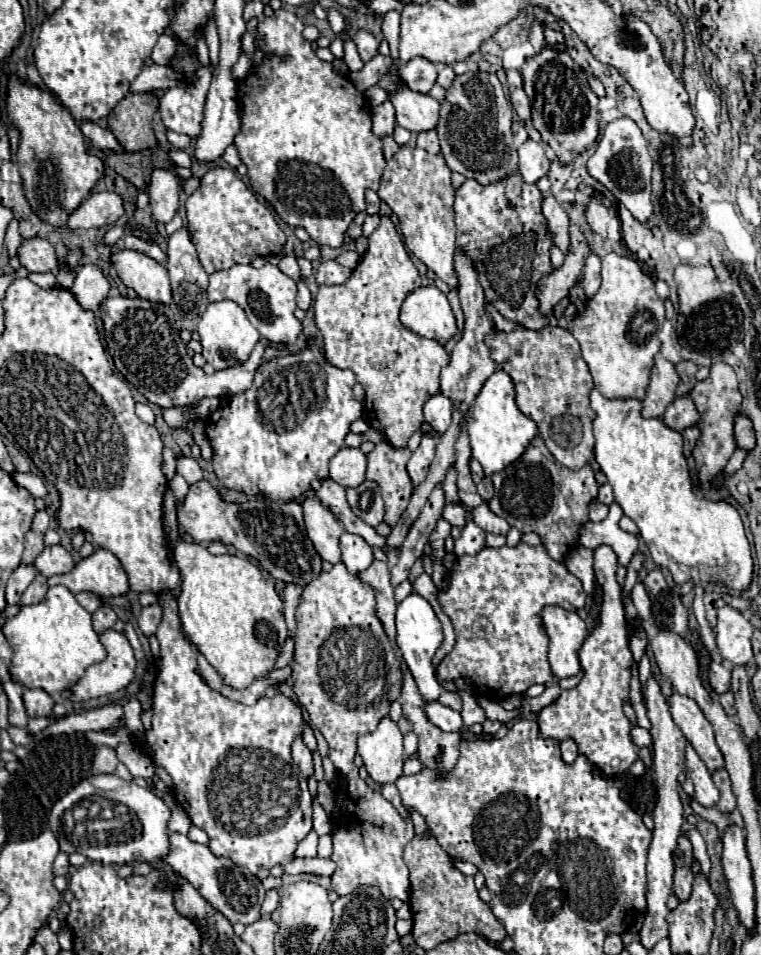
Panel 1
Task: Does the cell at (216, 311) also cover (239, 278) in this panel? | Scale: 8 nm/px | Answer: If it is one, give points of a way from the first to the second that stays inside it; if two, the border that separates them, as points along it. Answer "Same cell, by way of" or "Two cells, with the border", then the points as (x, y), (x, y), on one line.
Two cells, with the border (210, 303), (221, 300), (233, 300), (233, 302), (236, 302), (245, 310), (246, 315), (249, 317), (249, 322), (257, 328), (262, 337)

